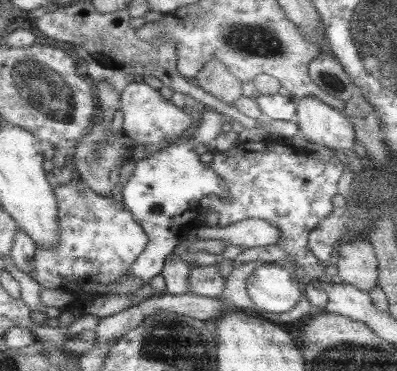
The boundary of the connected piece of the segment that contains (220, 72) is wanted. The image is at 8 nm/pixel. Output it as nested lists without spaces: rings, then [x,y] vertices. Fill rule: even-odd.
[[[216,59],[204,63],[195,77],[198,87],[226,104],[232,105],[242,96],[242,83],[228,71],[223,62]]]

